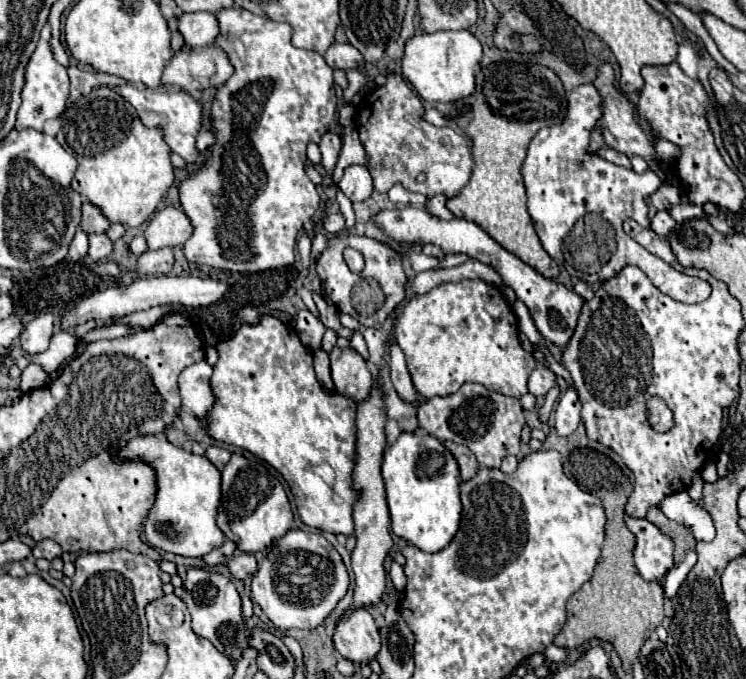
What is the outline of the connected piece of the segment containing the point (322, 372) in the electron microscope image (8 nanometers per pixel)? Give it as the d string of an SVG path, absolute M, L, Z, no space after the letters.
M317 349L313 353L313 365L315 365L315 373L317 373L319 383L327 391L331 391L333 389L333 381L331 381L331 375L329 375L329 355L323 349Z

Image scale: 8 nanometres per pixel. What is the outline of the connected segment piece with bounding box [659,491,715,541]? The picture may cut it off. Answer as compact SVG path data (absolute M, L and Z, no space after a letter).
M687 491L683 493L671 493L671 497L663 499L663 505L659 505L665 517L679 521L683 525L689 525L697 541L713 541L715 539L715 525L711 521L711 515L695 505Z

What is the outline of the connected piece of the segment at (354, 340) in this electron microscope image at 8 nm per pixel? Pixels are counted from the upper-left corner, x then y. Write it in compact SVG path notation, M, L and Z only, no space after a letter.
M357 331L353 337L351 337L351 347L363 357L363 359L367 359L369 357L369 351L367 351L367 343L365 343L365 339L363 339L363 335Z

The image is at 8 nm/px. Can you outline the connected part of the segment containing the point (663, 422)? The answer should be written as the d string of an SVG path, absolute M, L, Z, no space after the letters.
M651 397L647 401L647 411L649 411L649 421L655 431L667 431L673 425L673 413L667 409L667 403L661 397Z

